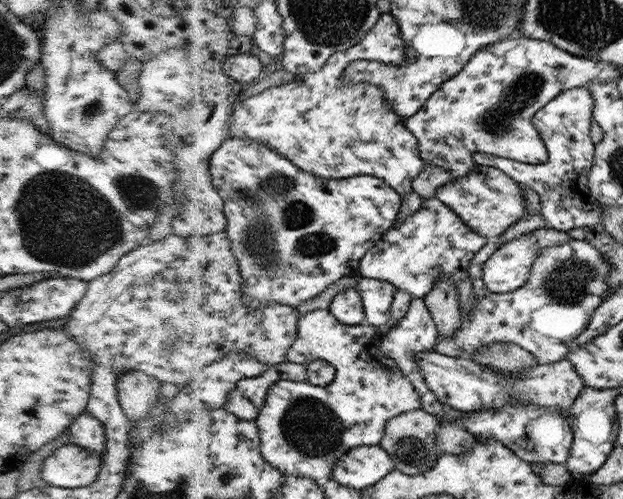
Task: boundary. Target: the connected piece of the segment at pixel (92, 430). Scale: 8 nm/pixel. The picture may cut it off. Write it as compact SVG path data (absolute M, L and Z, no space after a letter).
M84 411L80 417L72 421L67 430L68 442L103 454L106 442L104 426L90 413Z

